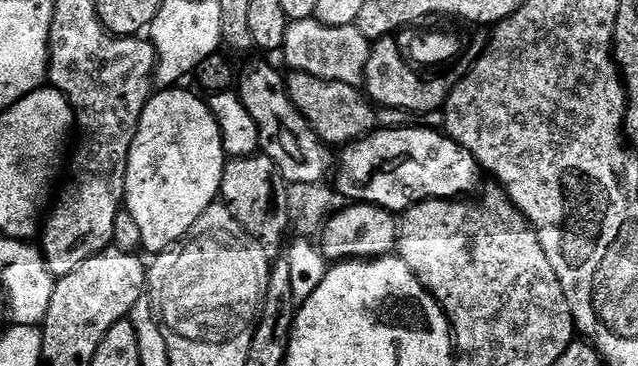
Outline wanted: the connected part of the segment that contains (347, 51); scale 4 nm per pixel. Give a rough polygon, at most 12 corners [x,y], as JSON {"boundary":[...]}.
{"boundary":[[289,23],[291,71],[361,87],[371,39],[357,25]]}

